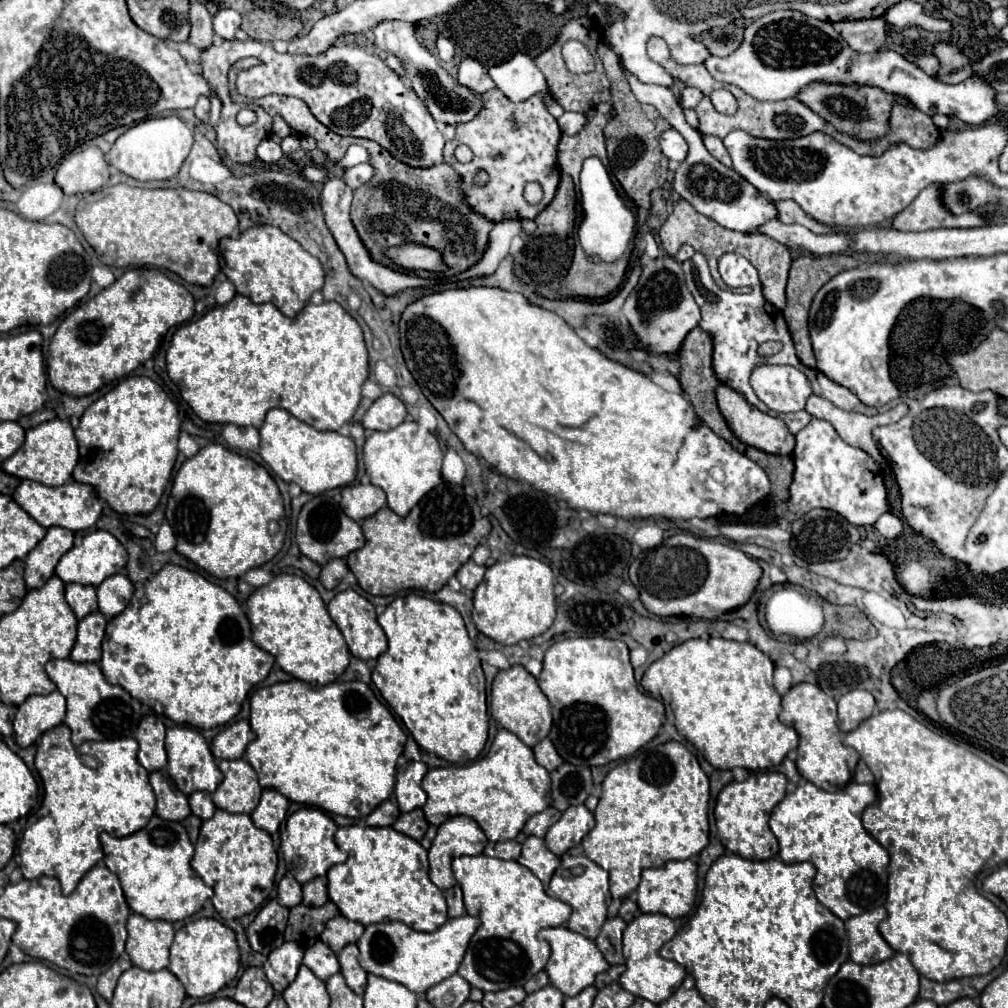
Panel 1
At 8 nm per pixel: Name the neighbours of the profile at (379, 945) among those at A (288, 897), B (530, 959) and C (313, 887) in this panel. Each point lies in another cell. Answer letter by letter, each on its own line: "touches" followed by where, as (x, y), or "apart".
A: apart
B: touches (470, 938)
C: apart

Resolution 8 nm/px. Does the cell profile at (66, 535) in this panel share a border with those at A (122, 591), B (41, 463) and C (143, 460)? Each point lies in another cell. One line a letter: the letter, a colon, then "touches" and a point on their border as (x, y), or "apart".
A: apart
B: apart
C: apart

